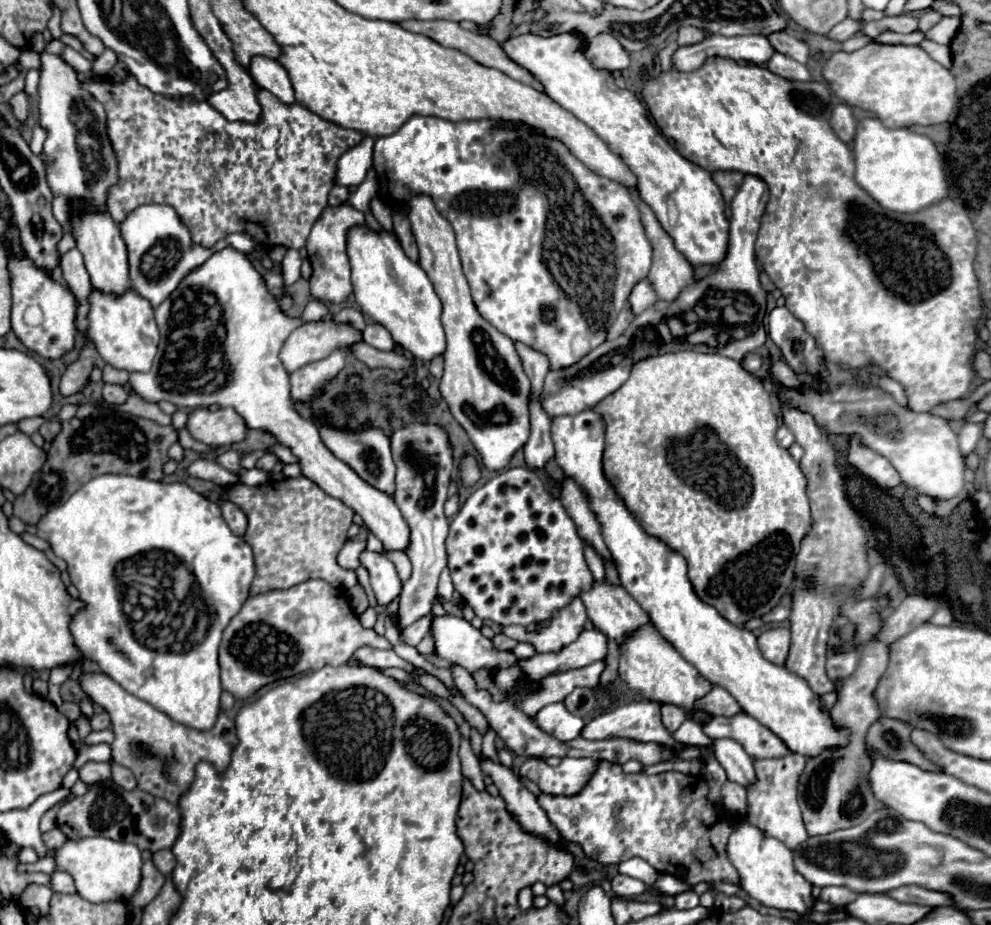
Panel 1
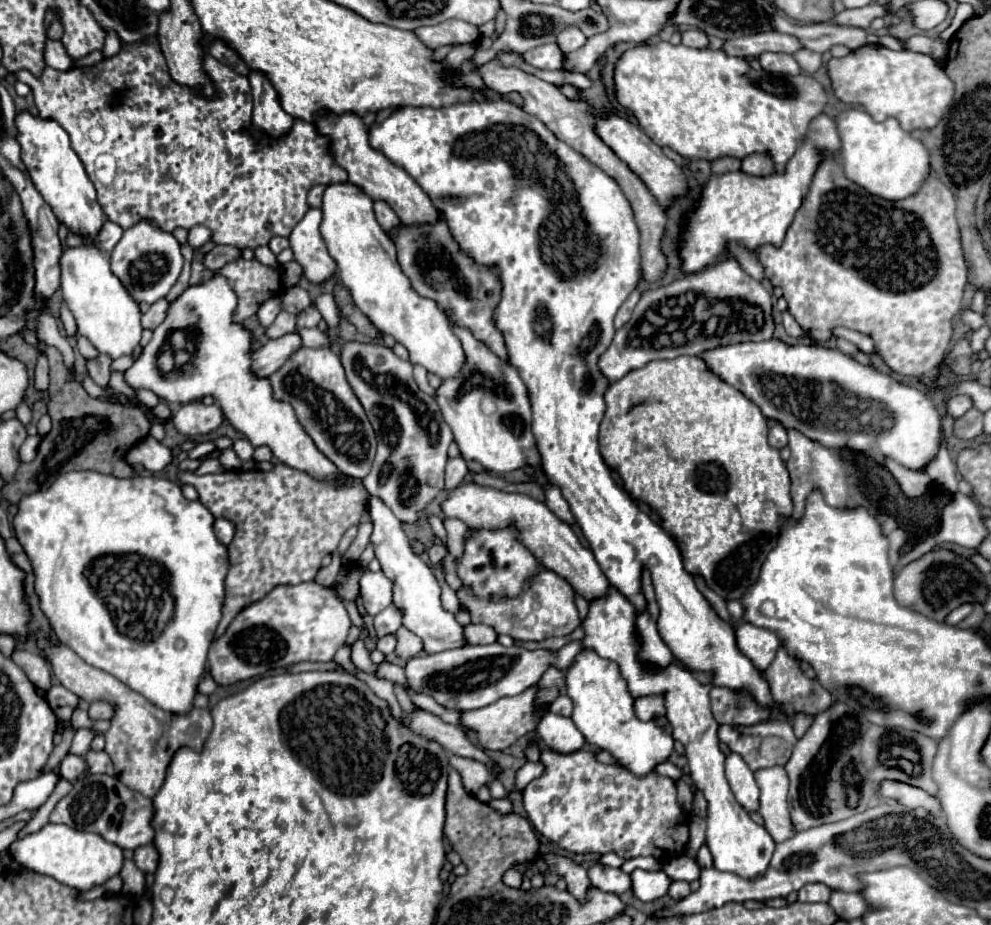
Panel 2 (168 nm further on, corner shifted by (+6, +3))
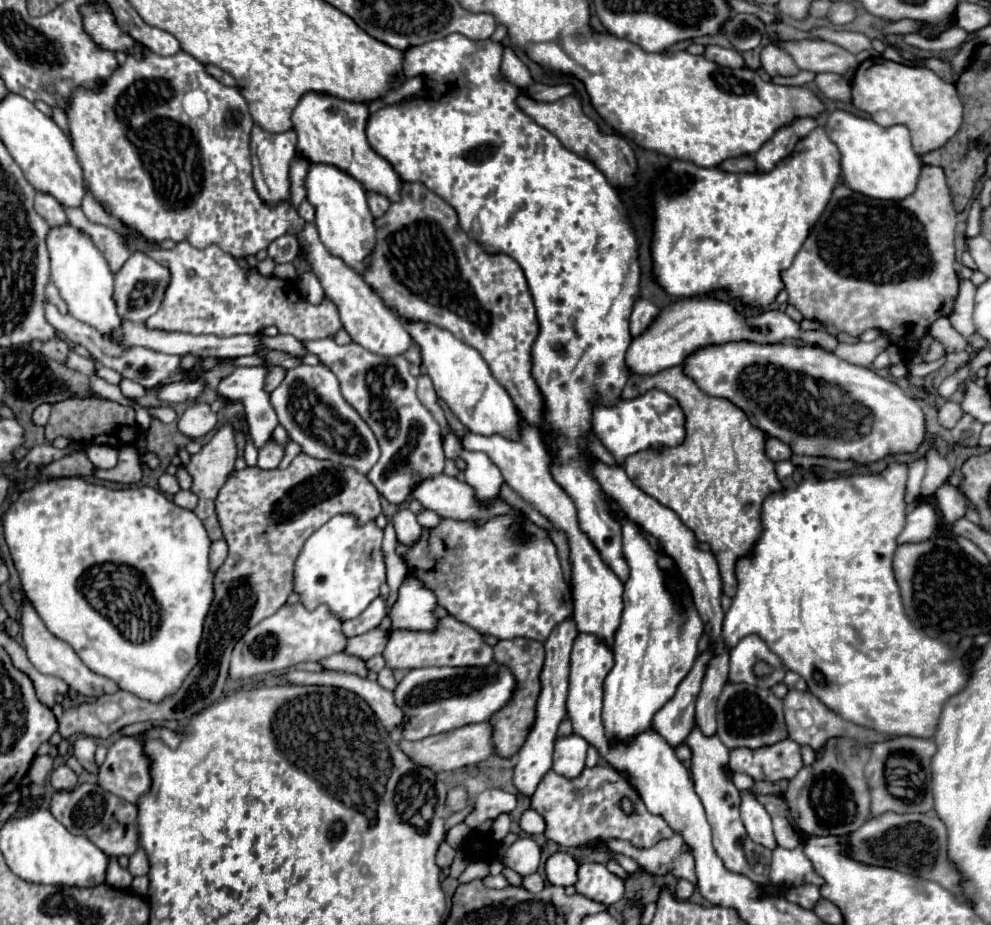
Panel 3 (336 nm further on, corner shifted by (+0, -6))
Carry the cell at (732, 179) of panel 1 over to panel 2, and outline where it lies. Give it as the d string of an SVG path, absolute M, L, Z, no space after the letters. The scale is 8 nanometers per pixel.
M718 158L712 162L712 174L728 174L728 172L736 172L740 168L740 160L738 158Z

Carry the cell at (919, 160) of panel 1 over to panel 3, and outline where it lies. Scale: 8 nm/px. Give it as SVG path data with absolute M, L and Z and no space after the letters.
M836 109L826 121L828 137L838 145L842 155L842 179L852 191L874 199L904 199L914 193L922 169L920 157L914 153L910 133L904 125L880 127L872 119Z

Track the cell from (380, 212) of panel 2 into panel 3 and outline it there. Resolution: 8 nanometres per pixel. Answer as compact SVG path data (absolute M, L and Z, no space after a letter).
M368 191L368 193L366 193L366 197L368 197L368 207L370 207L370 213L372 213L374 217L382 217L382 215L388 211L390 201L388 201L384 195L374 193L374 191Z

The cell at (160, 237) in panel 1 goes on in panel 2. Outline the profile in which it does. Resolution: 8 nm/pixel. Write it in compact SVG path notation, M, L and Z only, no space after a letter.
M148 218L138 220L134 226L124 230L120 242L112 250L110 260L114 274L122 280L134 300L148 304L154 304L170 292L184 266L184 256L180 252L180 242L176 236L172 232L164 232Z

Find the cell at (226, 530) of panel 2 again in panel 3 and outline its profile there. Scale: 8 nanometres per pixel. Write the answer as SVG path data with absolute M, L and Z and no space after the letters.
M224 539L214 541L212 547L210 547L210 569L216 571L216 569L224 563L226 555L228 555L228 545L226 545L226 541L224 541Z

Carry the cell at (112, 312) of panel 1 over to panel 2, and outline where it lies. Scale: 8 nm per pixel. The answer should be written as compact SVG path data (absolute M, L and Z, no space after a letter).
M94 246L66 248L62 252L62 298L78 322L78 334L86 336L100 354L108 354L112 360L120 356L132 356L142 338L142 312L138 302L130 296L124 284L110 268L110 254Z

